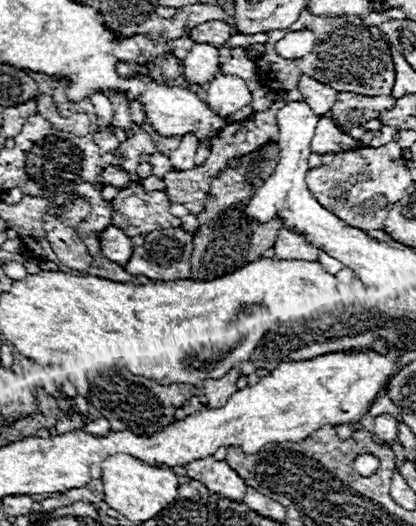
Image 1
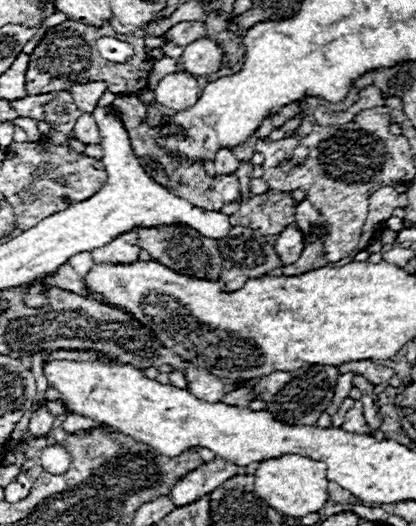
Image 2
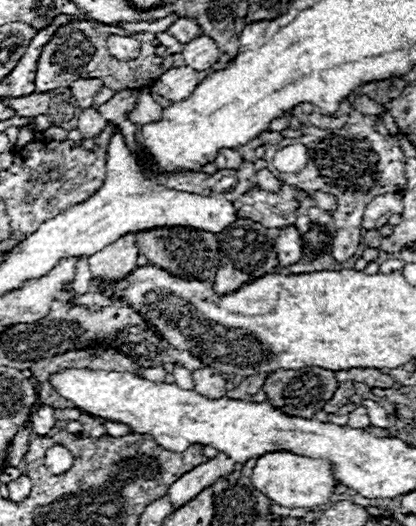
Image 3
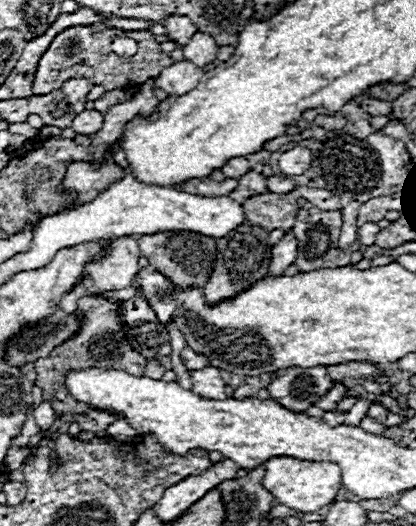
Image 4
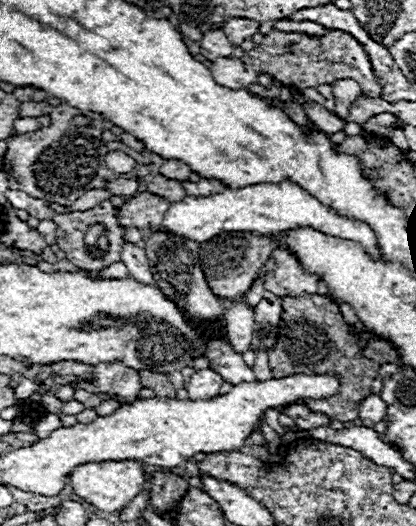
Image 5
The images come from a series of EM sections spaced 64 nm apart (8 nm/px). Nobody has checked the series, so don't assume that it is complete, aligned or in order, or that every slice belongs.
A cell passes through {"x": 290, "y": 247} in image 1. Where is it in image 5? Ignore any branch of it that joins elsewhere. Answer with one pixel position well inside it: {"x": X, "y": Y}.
{"x": 287, "y": 273}

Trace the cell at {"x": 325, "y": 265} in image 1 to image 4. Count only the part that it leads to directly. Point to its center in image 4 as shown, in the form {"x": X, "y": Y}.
{"x": 68, "y": 304}

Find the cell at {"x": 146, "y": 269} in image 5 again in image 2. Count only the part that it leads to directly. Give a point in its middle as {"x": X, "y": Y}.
{"x": 287, "y": 248}

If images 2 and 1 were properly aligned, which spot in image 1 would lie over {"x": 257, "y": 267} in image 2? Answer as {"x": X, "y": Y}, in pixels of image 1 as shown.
{"x": 155, "y": 272}

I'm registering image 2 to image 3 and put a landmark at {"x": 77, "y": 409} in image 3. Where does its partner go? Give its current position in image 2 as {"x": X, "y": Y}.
{"x": 76, "y": 405}

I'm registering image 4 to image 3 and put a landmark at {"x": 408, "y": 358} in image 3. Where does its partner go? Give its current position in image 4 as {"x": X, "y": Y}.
{"x": 405, "y": 350}

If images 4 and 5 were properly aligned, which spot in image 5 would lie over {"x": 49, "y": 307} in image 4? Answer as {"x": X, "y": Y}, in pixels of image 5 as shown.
{"x": 366, "y": 307}

